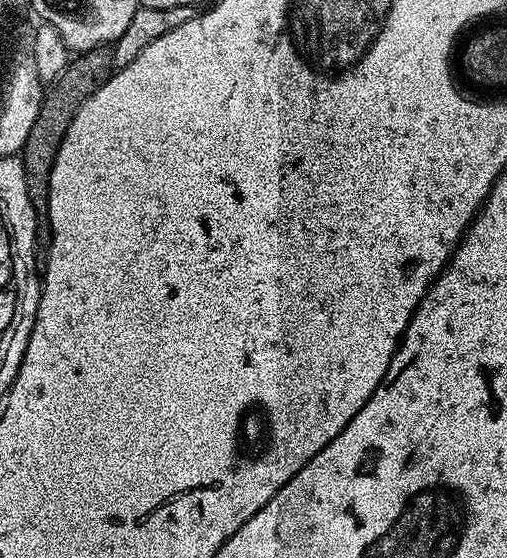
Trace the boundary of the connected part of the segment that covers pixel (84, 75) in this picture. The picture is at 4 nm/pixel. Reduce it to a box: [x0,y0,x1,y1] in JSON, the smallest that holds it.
[19,48,114,264]

